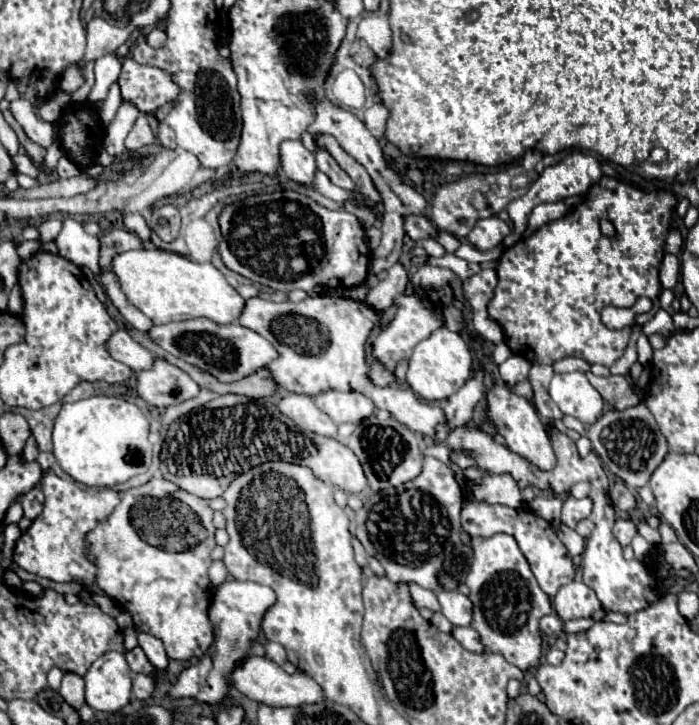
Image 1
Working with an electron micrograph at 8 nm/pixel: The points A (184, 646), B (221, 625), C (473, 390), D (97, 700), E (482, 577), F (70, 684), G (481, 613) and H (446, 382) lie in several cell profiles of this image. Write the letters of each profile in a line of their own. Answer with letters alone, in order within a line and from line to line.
A
B
C
D
E G
F
H

